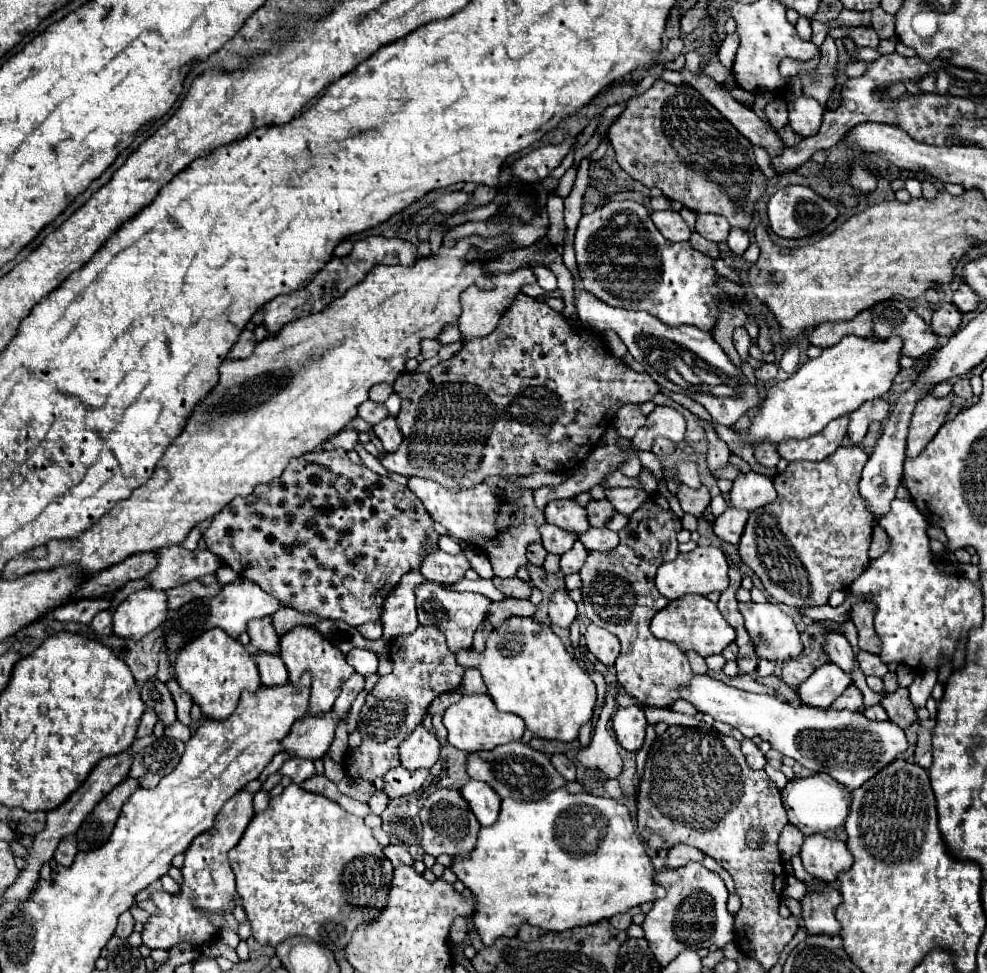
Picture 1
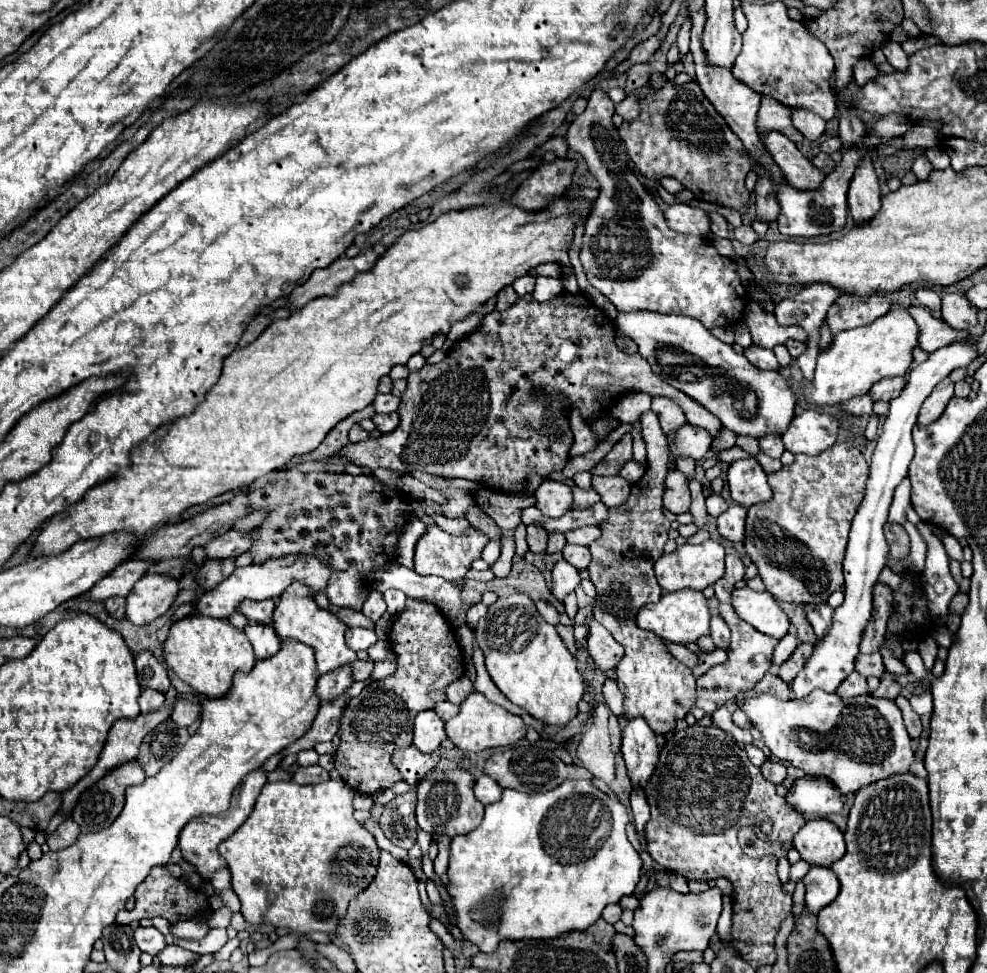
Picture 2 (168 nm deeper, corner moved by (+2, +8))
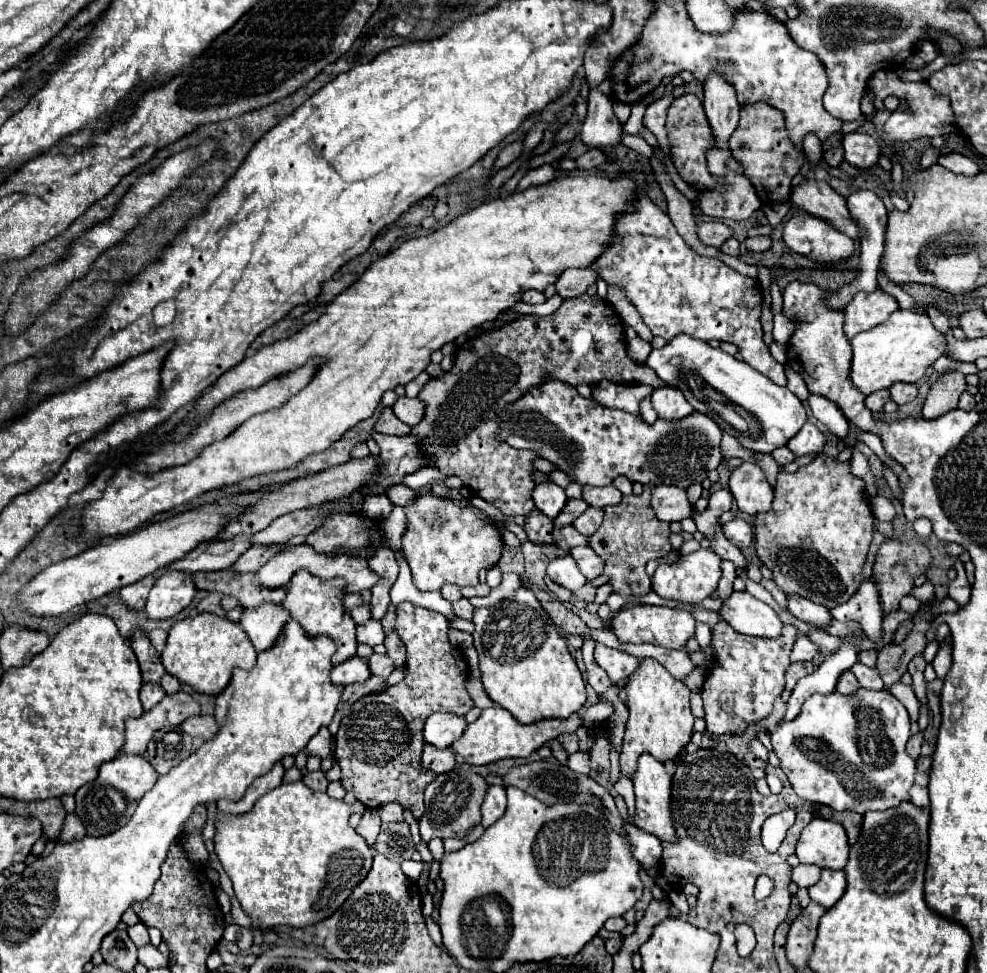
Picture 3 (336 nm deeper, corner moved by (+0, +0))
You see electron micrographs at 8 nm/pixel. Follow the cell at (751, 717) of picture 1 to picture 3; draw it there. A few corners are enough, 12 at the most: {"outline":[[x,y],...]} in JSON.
{"outline":[[885,689],[815,693],[769,735],[801,799],[909,799],[909,713]]}

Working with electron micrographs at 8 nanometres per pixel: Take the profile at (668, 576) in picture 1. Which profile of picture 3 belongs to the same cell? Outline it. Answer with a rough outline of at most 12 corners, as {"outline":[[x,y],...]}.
{"outline":[[711,549],[659,565],[653,591],[699,603],[717,589],[721,557]]}

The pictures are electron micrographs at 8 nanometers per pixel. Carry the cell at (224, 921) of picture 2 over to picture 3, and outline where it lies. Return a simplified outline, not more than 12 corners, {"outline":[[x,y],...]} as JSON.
{"outline":[[231,897],[231,917],[241,927],[249,927],[249,917],[235,897]]}

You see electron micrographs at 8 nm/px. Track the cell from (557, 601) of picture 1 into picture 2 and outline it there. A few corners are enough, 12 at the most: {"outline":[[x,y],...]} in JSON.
{"outline":[[565,559],[553,565],[553,595],[563,601],[581,583]]}

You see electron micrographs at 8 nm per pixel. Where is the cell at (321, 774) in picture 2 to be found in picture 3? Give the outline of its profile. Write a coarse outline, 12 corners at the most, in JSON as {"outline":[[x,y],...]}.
{"outline":[[323,771],[307,773],[303,777],[309,789],[327,791],[327,777]]}

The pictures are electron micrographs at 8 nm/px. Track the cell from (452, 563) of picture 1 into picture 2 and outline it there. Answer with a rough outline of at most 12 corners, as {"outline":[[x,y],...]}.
{"outline":[[437,525],[415,545],[415,571],[463,579],[489,537]]}

